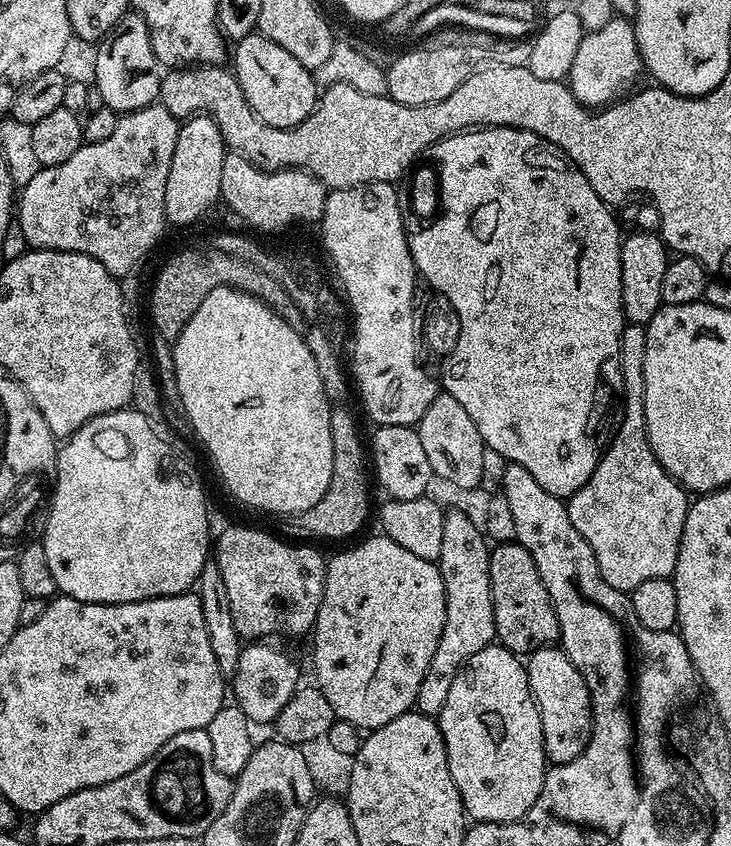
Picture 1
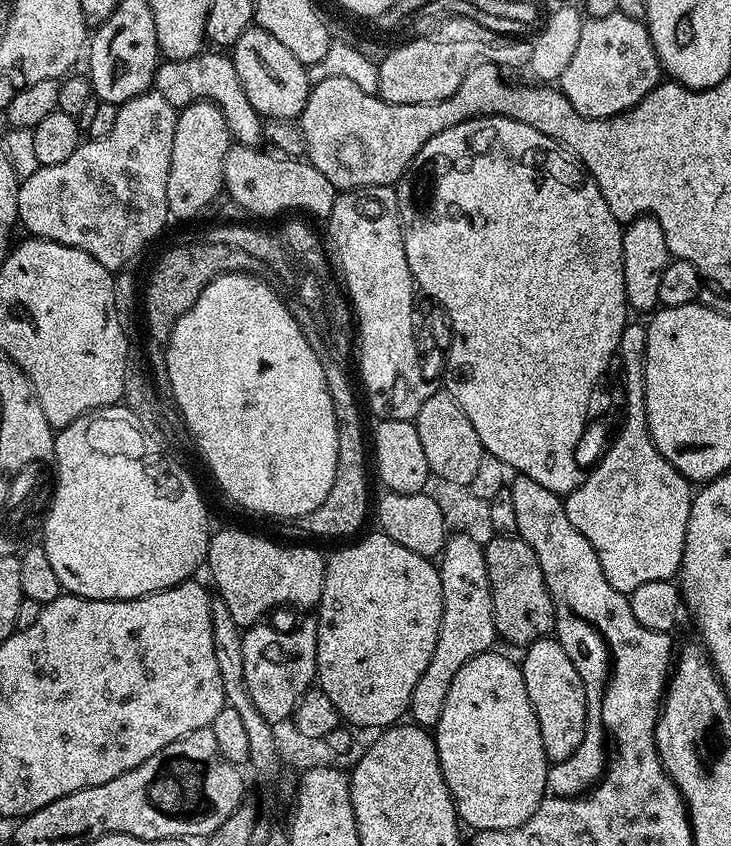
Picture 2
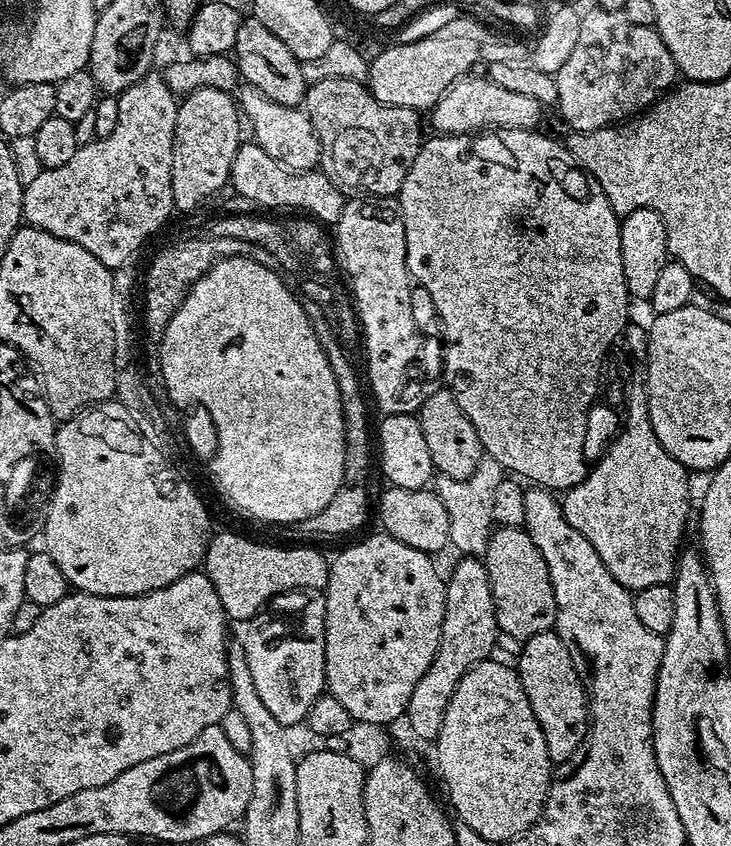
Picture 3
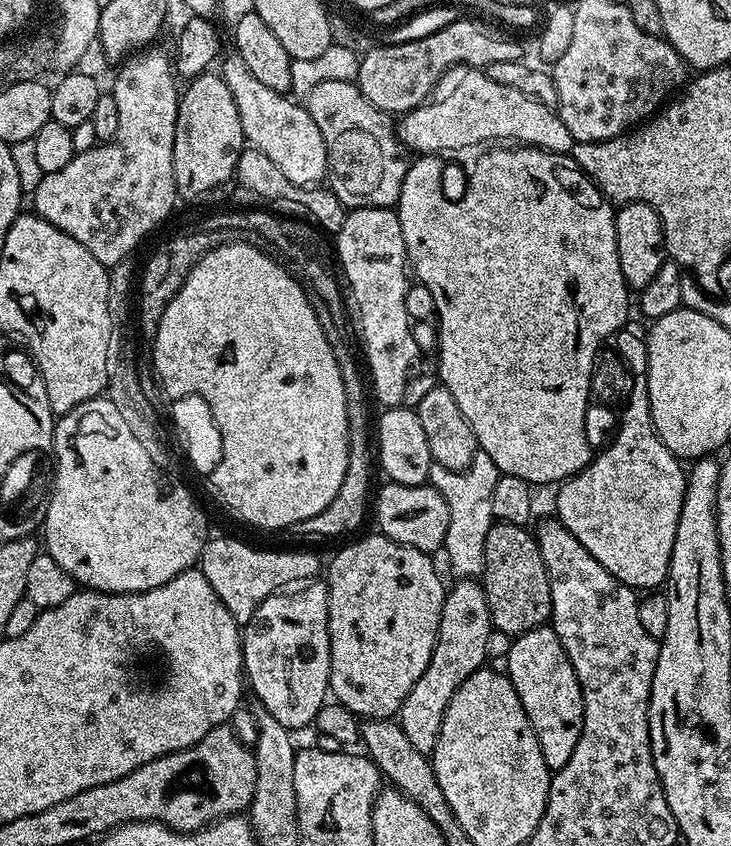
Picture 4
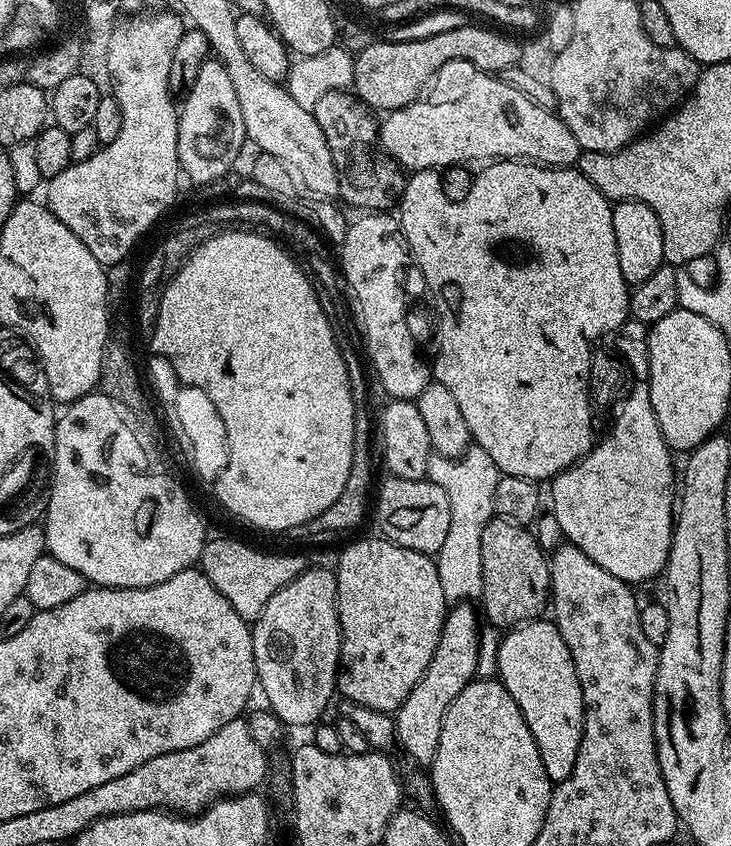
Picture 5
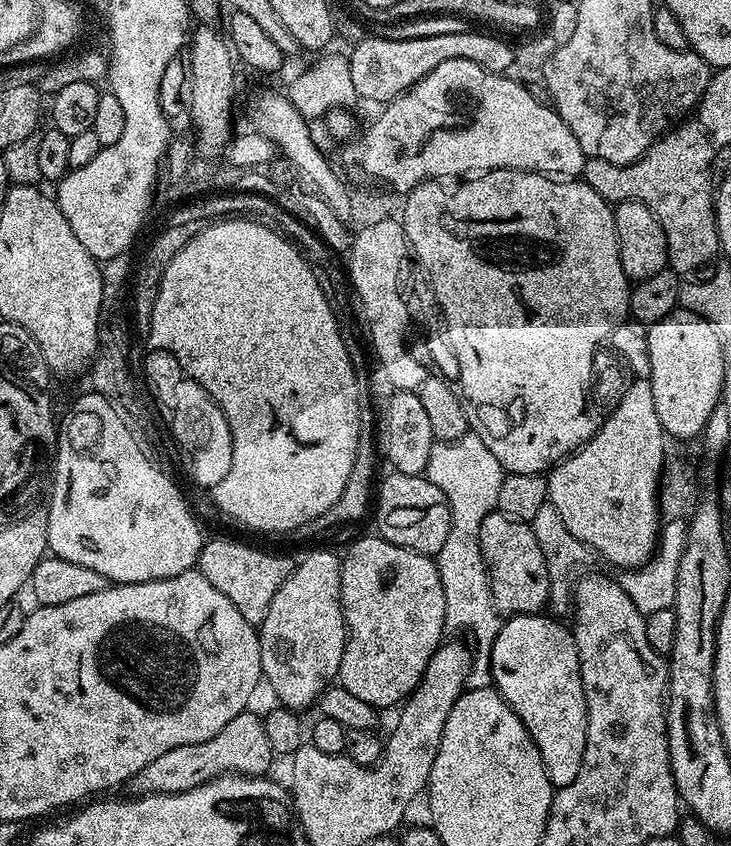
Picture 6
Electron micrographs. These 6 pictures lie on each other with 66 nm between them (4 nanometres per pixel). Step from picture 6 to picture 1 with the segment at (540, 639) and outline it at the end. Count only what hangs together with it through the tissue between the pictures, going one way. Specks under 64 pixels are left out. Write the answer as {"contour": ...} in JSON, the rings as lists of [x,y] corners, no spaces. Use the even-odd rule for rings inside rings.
{"contour":[[[559,646],[540,648],[531,653],[527,657],[526,667],[530,690],[542,718],[542,738],[547,763],[565,764],[578,758],[578,754],[586,750],[592,737],[592,696],[588,693],[582,674]]]}

